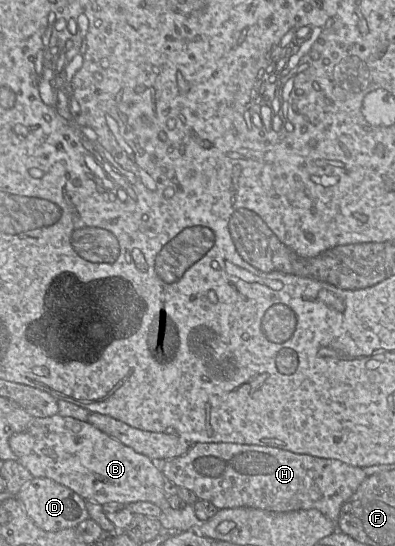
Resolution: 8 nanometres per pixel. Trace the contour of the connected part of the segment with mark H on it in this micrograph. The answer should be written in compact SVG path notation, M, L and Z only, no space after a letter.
M223 442L193 444L186 454L161 462L160 469L167 480L193 491L198 499L211 502L218 510L238 507L270 512L317 509L333 522L337 522L342 505L367 477L363 468L337 459L298 454L268 446Z

